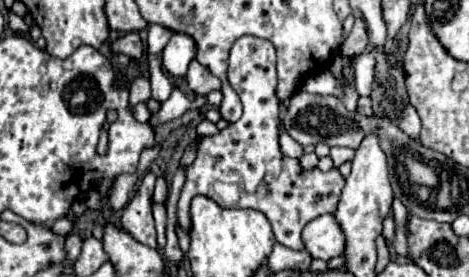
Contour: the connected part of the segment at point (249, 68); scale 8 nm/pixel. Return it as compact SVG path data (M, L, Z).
M242 36L240 40L234 42L234 46L230 50L228 82L238 92L242 106L244 106L244 114L238 122L220 130L216 136L202 138L200 148L198 148L198 158L186 172L186 182L184 182L184 188L180 194L180 202L178 202L178 222L184 230L188 230L188 226L190 226L190 200L196 194L208 196L208 198L216 200L220 206L224 206L224 200L214 190L214 184L216 182L238 184L238 178L240 178L244 188L242 188L238 202L232 204L232 208L254 208L254 210L262 212L268 218L268 222L272 224L276 240L280 244L284 244L292 250L304 250L304 244L300 238L304 224L308 224L310 220L314 220L322 214L336 212L336 204L340 200L340 190L344 186L344 178L340 176L338 168L332 168L330 172L320 172L318 168L314 168L308 172L300 166L300 162L296 158L282 156L282 152L278 148L278 118L280 118L278 116L278 98L274 94L274 90L276 90L276 52L268 40L256 38L256 36Z

